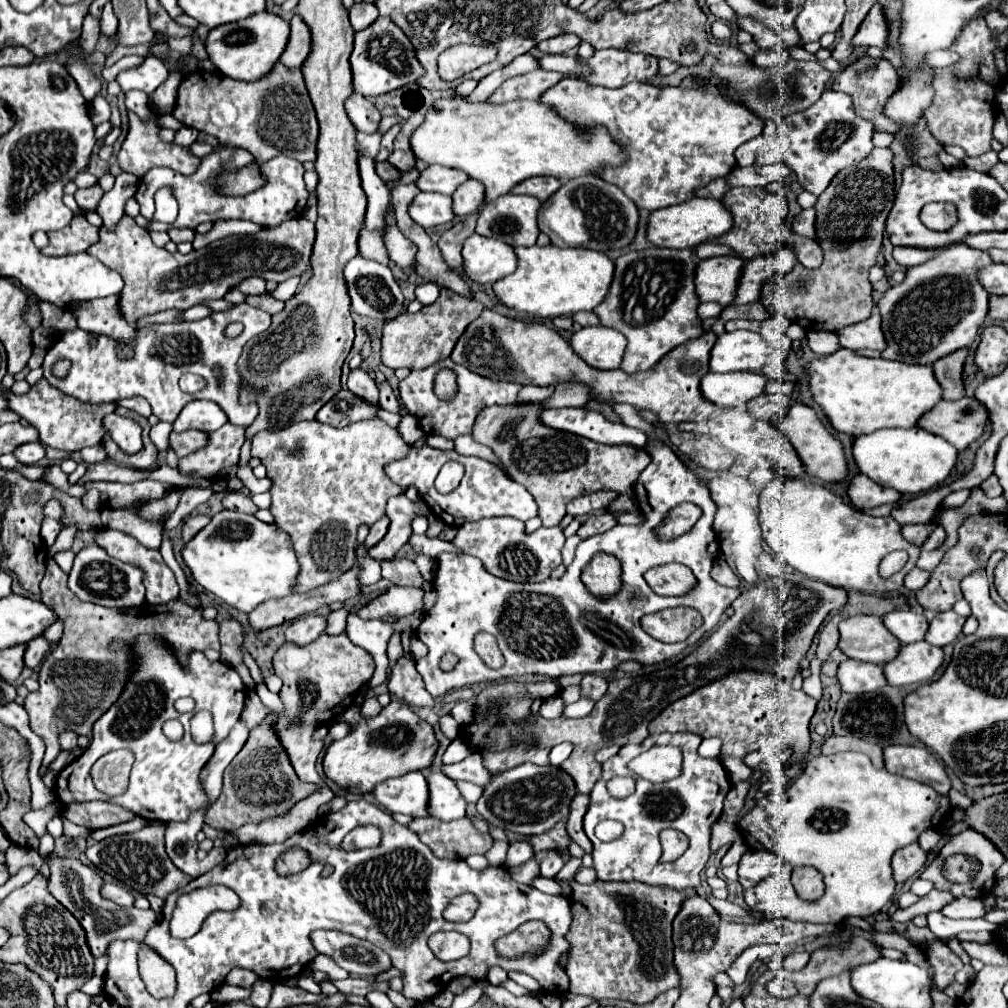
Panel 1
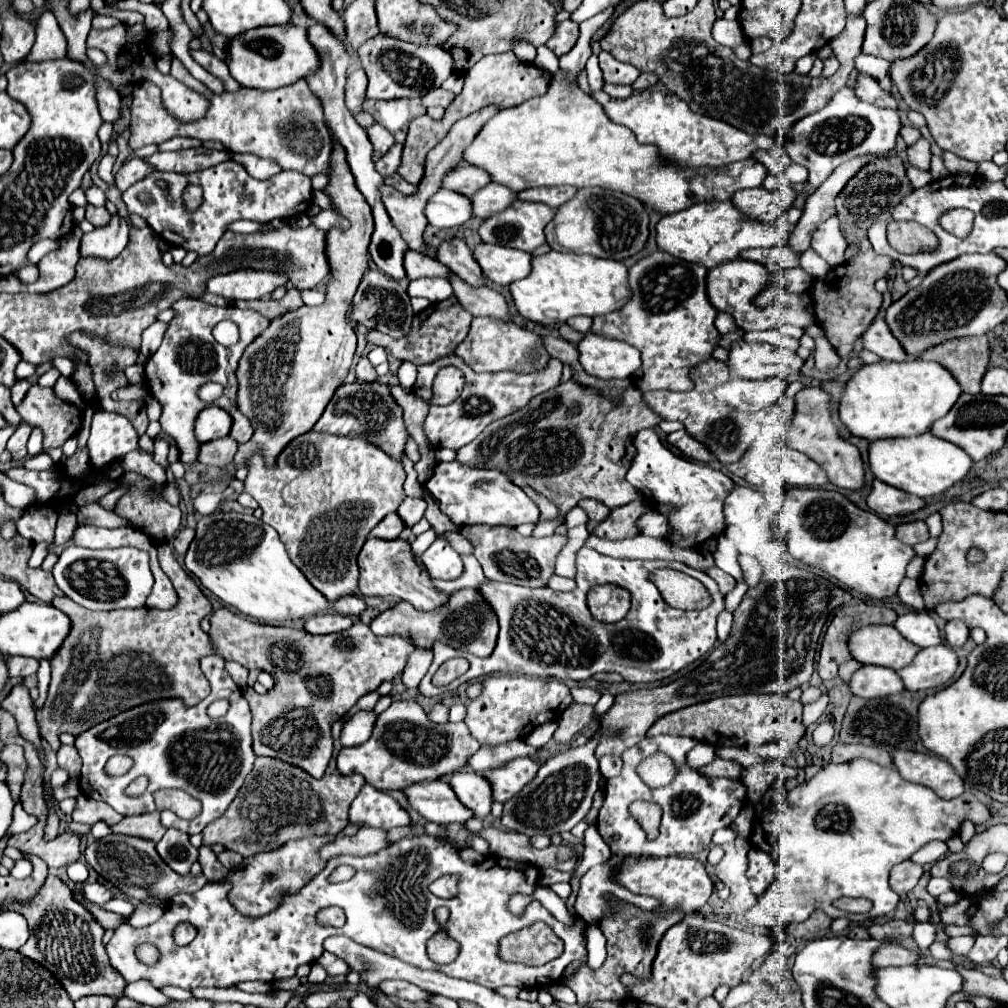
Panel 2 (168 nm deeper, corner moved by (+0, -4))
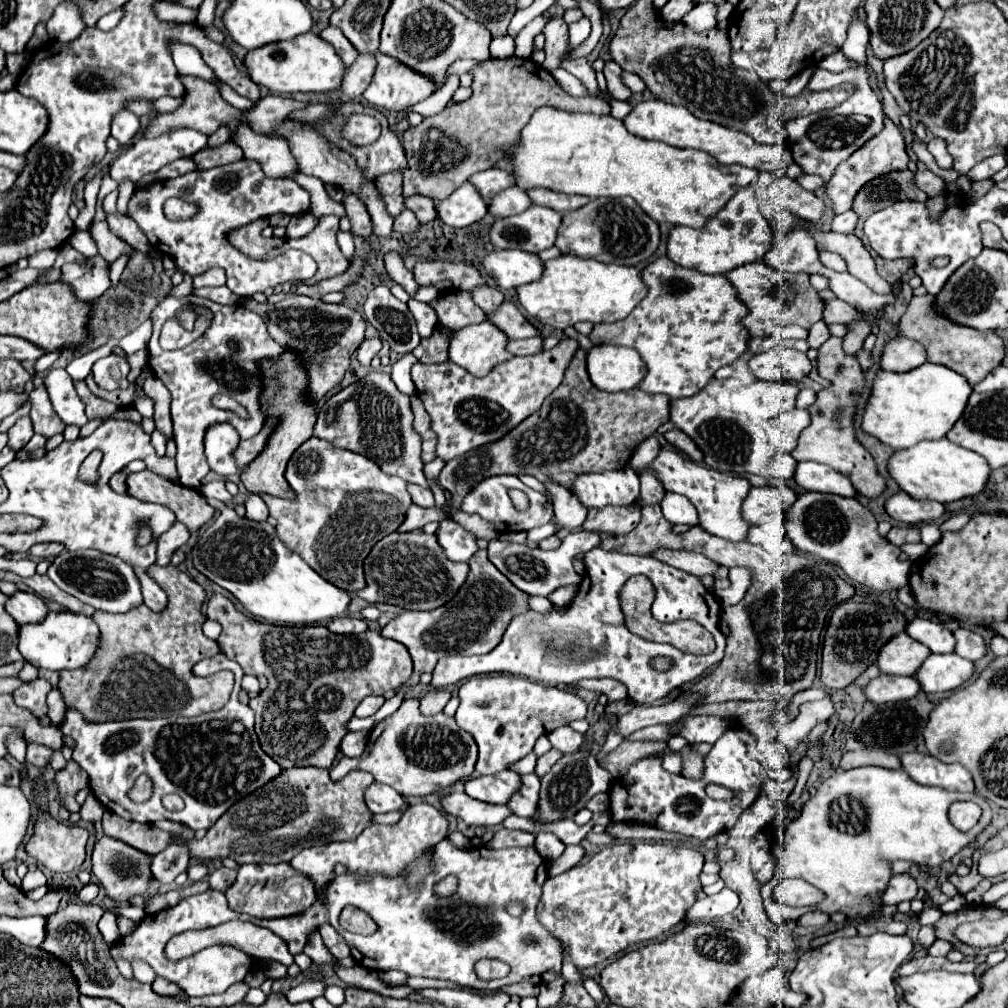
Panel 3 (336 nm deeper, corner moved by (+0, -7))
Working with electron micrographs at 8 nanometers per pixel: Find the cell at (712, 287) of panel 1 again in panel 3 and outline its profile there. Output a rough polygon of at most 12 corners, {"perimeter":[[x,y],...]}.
{"perimeter":[[763,262],[727,274],[747,304],[743,326],[767,336],[811,328],[823,300],[805,274]]}

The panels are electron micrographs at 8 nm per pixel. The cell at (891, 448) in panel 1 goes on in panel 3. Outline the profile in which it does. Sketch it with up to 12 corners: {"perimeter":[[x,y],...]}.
{"perimeter":[[947,438],[897,450],[891,478],[941,504],[985,490],[987,460]]}

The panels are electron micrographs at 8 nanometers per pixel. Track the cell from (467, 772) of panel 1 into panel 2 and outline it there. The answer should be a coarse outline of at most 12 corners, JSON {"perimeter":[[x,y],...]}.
{"perimeter":[[517,757],[481,771],[495,801],[519,793],[539,765]]}

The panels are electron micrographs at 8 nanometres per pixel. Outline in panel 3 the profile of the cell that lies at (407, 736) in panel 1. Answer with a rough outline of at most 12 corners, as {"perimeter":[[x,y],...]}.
{"perimeter":[[419,700],[341,758],[401,796],[439,792],[475,770],[477,748],[455,718]]}

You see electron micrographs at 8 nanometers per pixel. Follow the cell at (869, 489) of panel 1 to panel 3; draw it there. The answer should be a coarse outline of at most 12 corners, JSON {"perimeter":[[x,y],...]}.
{"perimeter":[[897,492],[885,502],[887,514],[905,524],[933,522],[945,506]]}

